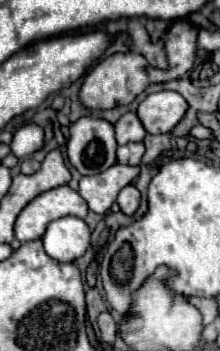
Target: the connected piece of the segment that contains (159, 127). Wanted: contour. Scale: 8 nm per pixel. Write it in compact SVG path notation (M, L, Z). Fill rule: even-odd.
M176 91L150 93L136 109L144 129L152 135L170 133L186 113L186 101Z

